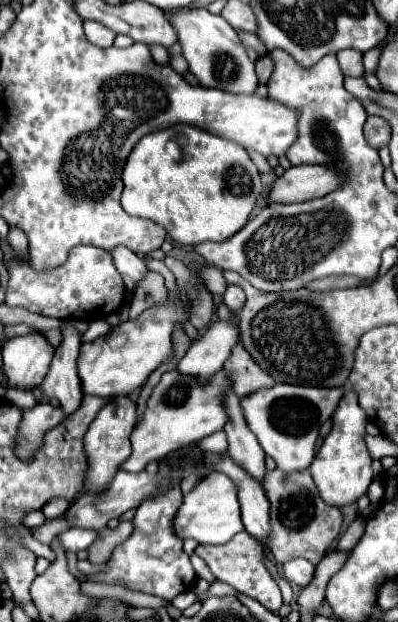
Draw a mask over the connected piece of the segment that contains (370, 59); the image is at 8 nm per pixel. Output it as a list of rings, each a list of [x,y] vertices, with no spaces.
[[[374,47],[364,53],[364,67],[368,73],[374,73],[374,69],[378,67],[378,59],[380,59],[380,47]]]

